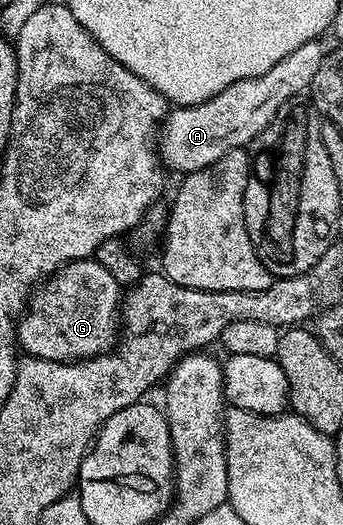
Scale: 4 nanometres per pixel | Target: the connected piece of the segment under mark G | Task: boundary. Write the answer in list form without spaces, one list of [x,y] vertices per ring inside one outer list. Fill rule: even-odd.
[[[85,259],[61,265],[29,296],[16,327],[19,348],[27,356],[51,361],[99,357],[111,346],[112,336],[113,341],[117,336],[121,305],[122,286],[102,263]]]

